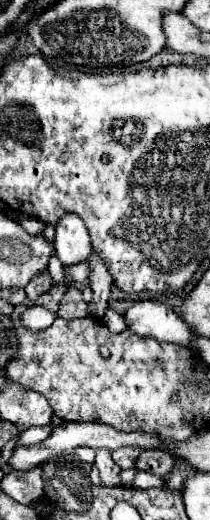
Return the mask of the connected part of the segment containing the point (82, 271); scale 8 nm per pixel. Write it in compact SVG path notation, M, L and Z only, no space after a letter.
M82 262L82 264L78 264L78 266L68 268L68 274L72 274L78 284L84 284L84 282L88 280L88 276L90 276L90 266Z

